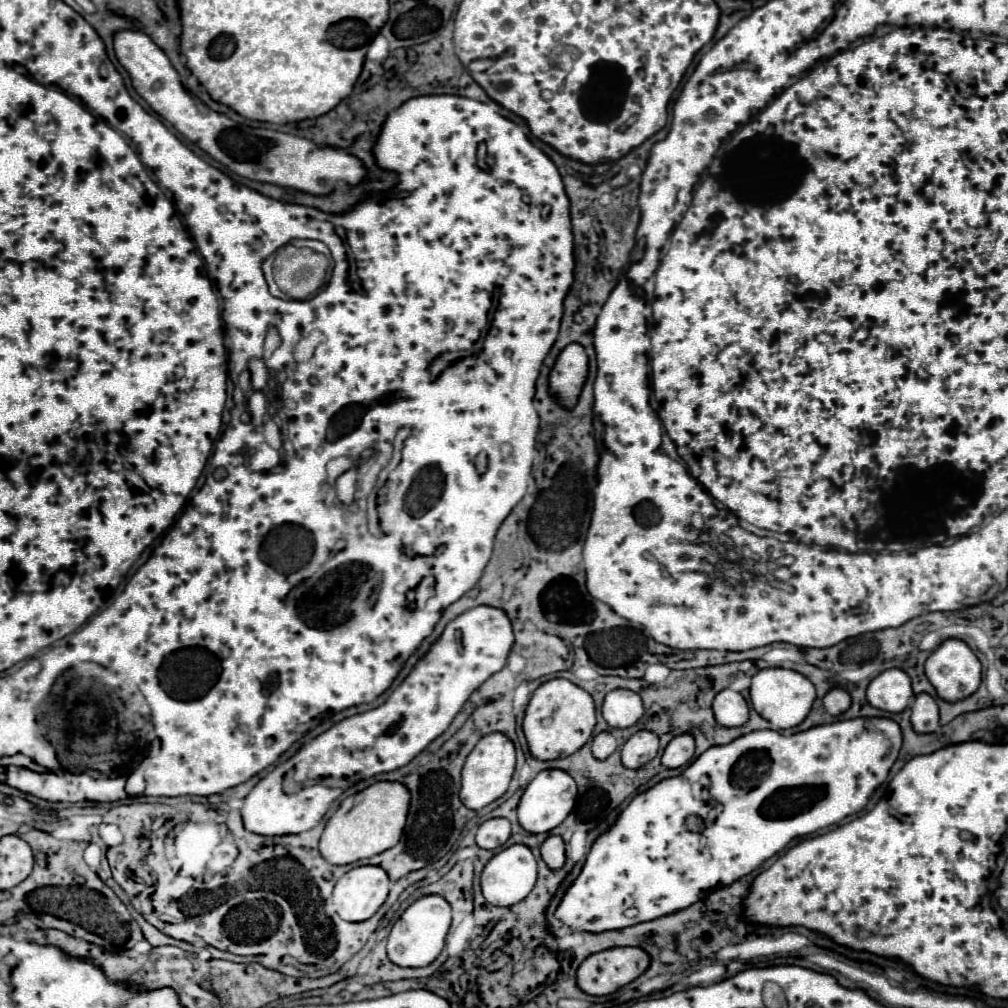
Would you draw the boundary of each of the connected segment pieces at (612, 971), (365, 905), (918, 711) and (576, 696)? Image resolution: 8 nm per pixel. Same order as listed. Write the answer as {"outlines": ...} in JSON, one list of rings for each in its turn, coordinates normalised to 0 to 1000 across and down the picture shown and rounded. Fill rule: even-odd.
{"outlines":[[[[608,939],[582,949],[572,961],[572,977],[584,987],[604,987],[642,963],[646,949],[636,939]]],[[[358,858],[342,866],[330,882],[330,898],[342,914],[366,912],[384,892],[386,870],[372,858]]],[[[912,688],[904,701],[904,719],[910,727],[926,727],[934,723],[932,717],[932,701],[928,693],[920,688]]],[[[547,674],[535,680],[525,695],[519,713],[519,725],[525,737],[525,745],[531,753],[555,753],[574,745],[590,721],[590,699],[588,691],[574,680],[563,674]]]]}

